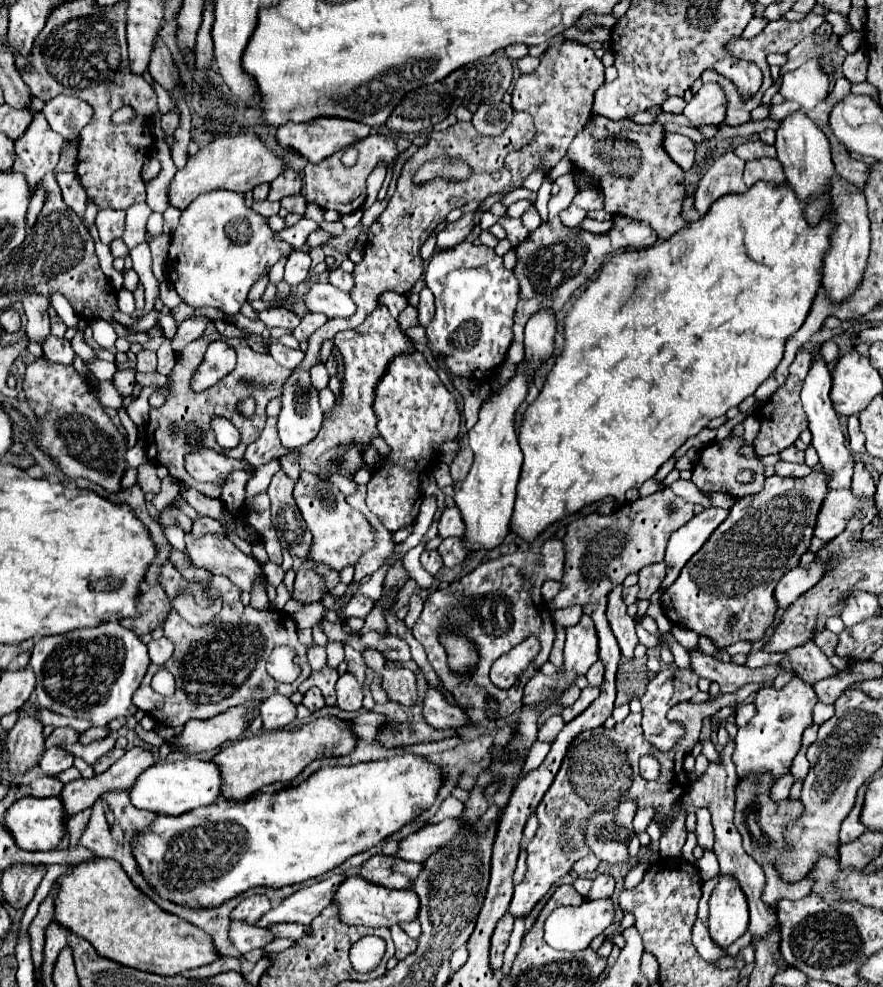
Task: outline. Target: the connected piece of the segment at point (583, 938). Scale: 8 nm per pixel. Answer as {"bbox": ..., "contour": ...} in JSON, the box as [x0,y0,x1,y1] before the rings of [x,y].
{"bbox":[545,899,615,951],"contour":[[[611,899],[583,903],[579,907],[559,907],[545,921],[545,941],[563,951],[581,951],[613,923],[615,907]]]}

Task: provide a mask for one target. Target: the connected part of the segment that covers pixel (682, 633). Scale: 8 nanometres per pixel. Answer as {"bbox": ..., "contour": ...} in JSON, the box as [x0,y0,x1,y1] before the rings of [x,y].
{"bbox":[671,625,699,651],"contour":[[[673,625],[671,629],[671,635],[677,639],[679,645],[683,645],[687,651],[693,651],[693,649],[699,649],[699,635],[691,629],[685,629],[685,627],[677,627]]]}

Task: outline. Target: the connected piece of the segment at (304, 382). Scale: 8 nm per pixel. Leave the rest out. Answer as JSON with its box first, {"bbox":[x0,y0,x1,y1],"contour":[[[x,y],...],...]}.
{"bbox":[279,369,323,449],"contour":[[[295,369],[283,385],[283,409],[279,413],[279,437],[285,449],[297,449],[315,439],[323,423],[317,389],[309,381],[309,373]]]}

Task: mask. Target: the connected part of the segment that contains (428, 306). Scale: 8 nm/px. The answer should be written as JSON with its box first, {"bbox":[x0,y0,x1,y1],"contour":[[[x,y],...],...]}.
{"bbox":[419,287,435,327],"contour":[[[423,287],[419,295],[421,295],[421,301],[419,301],[419,323],[425,327],[433,319],[433,311],[435,311],[433,293],[431,293],[429,287]]]}

